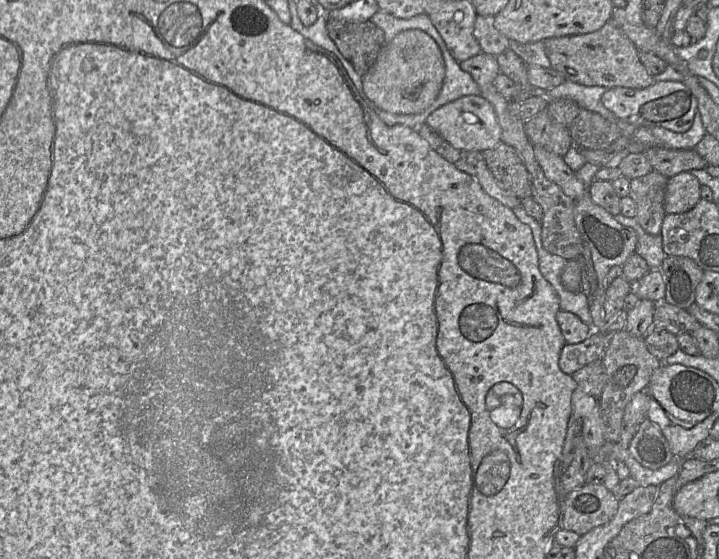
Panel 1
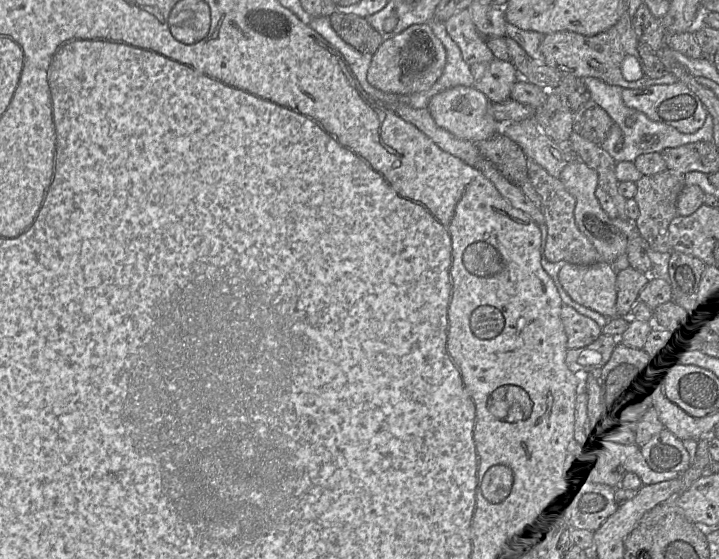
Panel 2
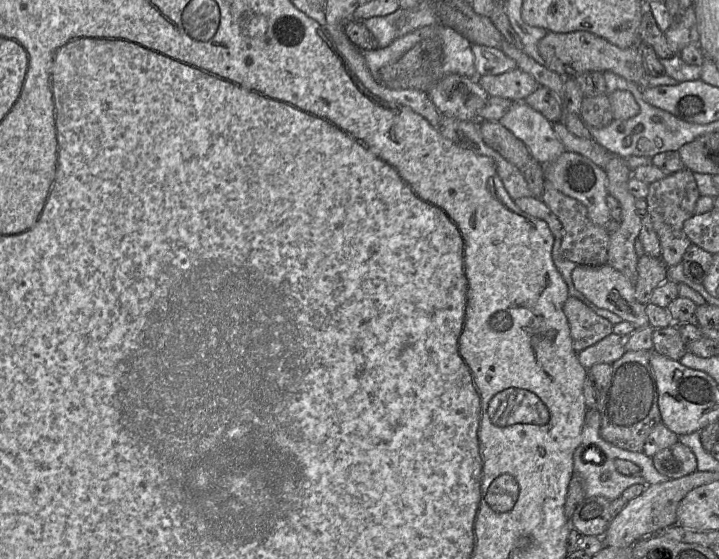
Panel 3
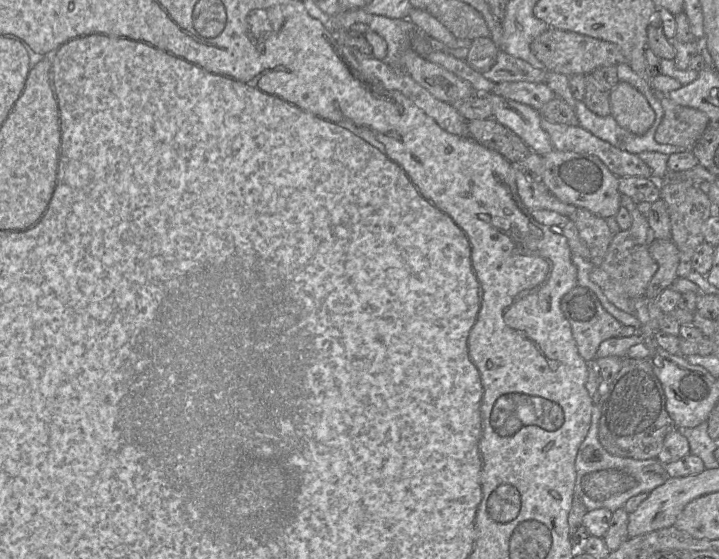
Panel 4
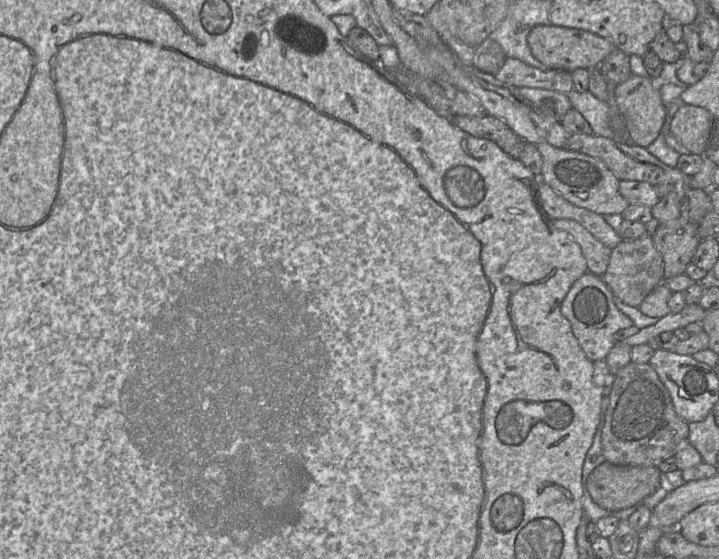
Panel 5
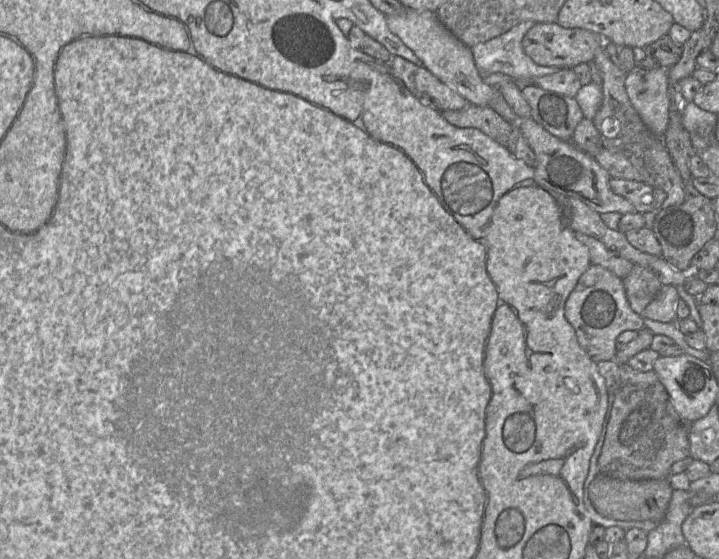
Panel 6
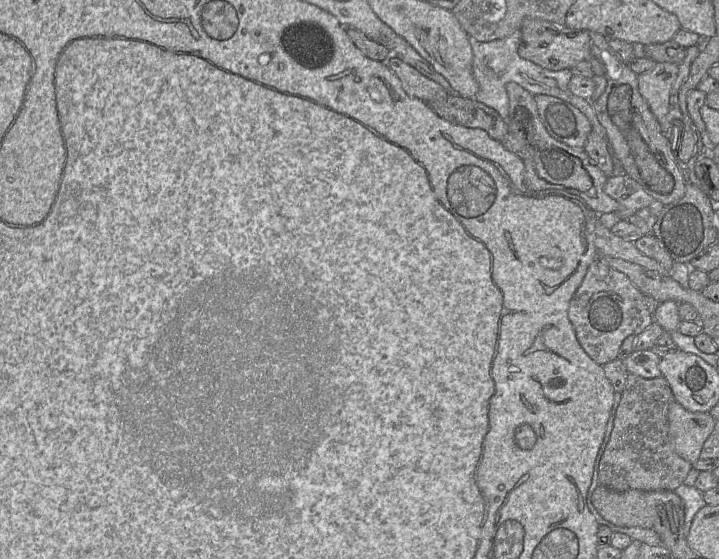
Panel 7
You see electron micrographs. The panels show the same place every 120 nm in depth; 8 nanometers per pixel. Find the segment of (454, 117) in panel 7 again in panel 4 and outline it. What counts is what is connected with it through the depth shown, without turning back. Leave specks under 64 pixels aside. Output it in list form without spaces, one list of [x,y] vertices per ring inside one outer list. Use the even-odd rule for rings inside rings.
[[[494,118],[468,121],[469,137],[500,153],[510,163],[520,163],[531,152],[525,142]]]

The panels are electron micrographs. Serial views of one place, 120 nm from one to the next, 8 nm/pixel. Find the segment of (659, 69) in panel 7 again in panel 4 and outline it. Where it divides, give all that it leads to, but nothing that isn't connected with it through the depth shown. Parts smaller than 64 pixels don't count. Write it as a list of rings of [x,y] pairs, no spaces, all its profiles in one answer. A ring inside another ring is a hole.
[[[627,82],[609,91],[611,115],[617,123],[636,135],[645,134],[655,121],[655,112],[645,96]]]

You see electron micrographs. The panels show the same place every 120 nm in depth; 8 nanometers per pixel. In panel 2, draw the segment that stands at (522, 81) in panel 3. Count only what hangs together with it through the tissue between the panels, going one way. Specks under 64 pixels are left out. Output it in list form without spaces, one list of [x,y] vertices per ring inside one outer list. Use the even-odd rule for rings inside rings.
[[[493,59],[470,65],[473,87],[482,92],[491,103],[501,103],[511,96],[513,85],[521,78],[511,61]]]

